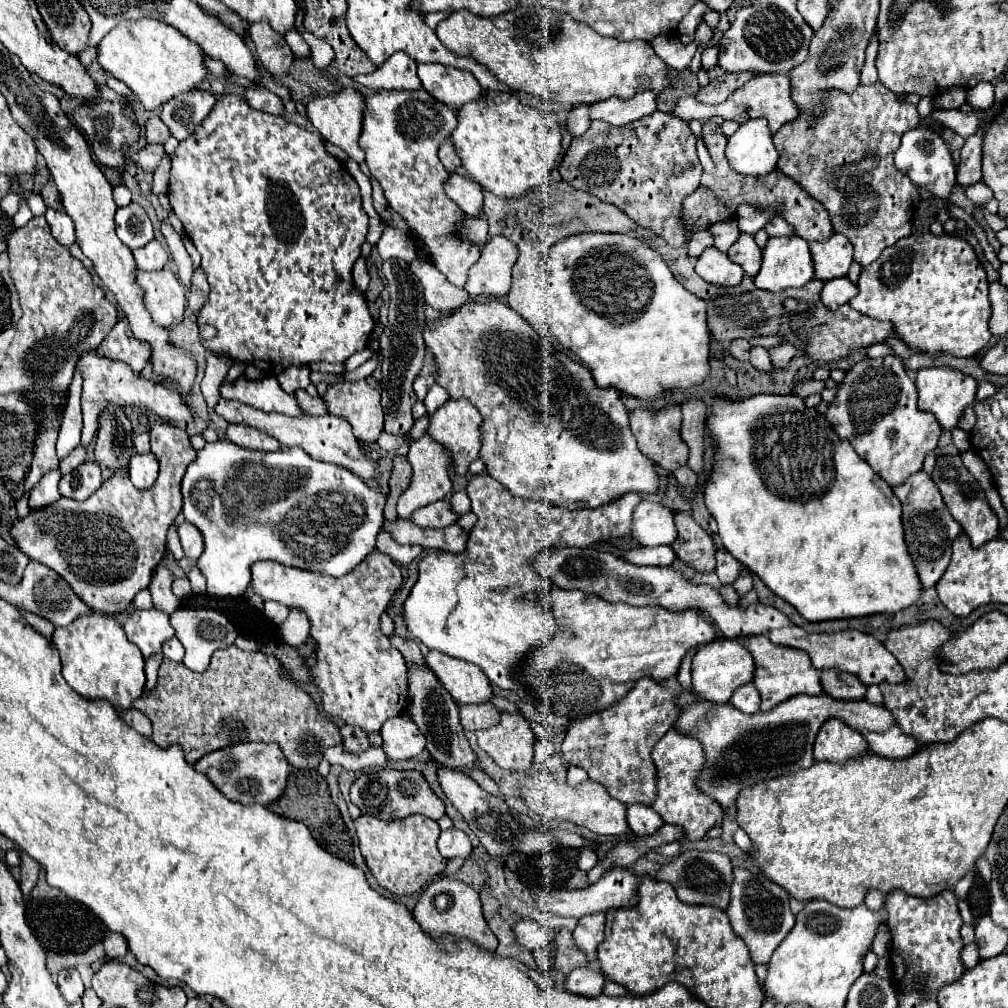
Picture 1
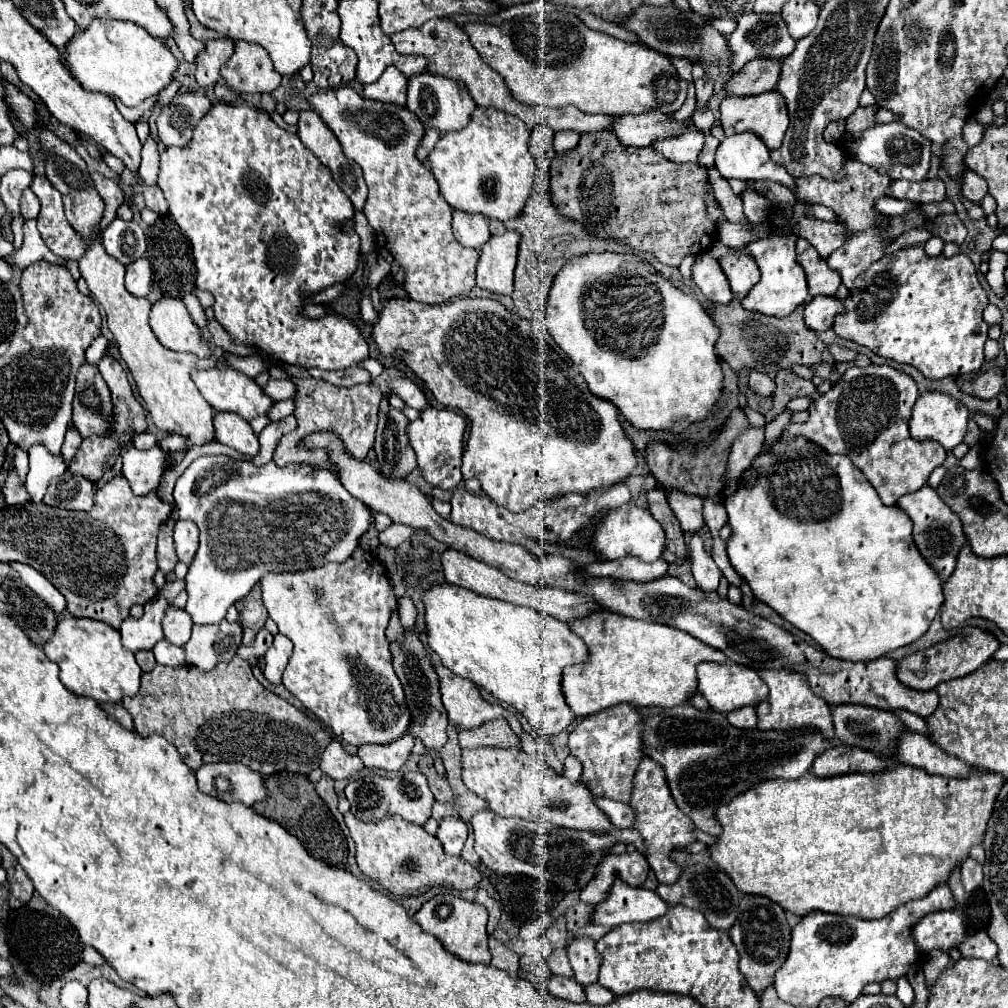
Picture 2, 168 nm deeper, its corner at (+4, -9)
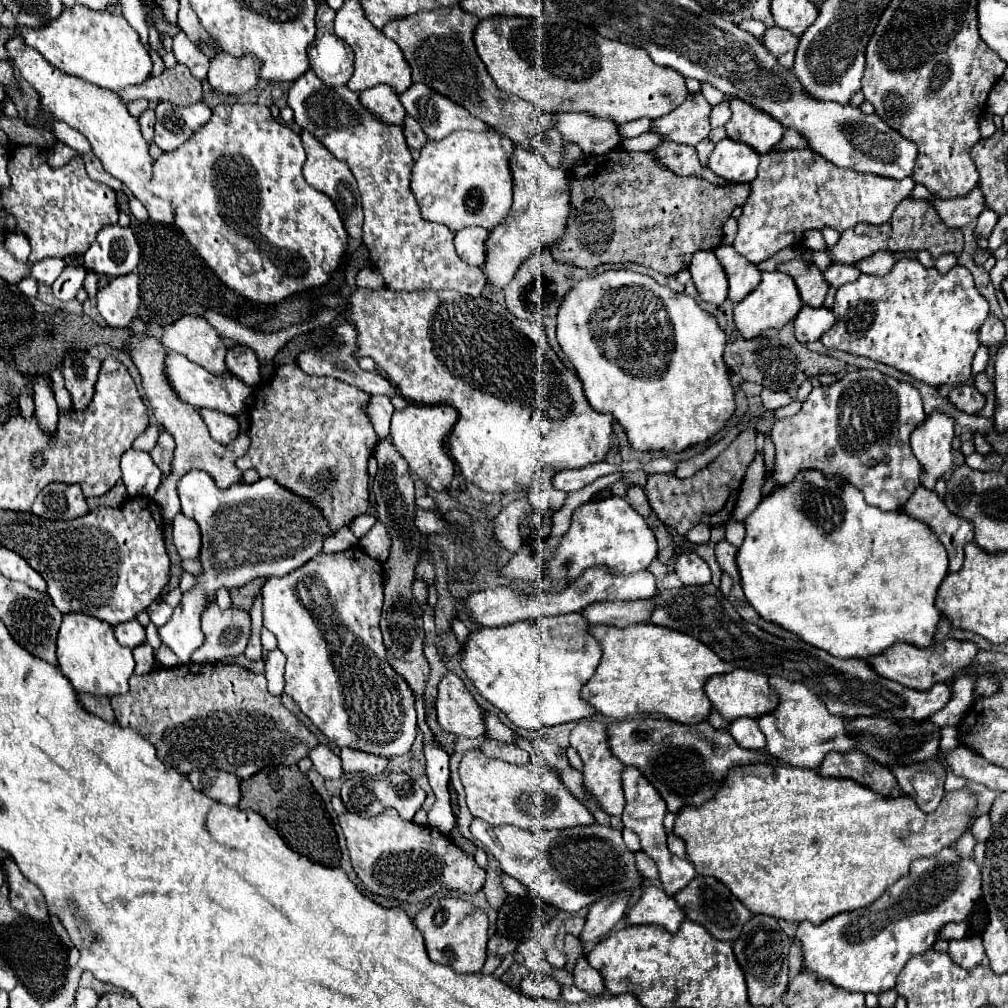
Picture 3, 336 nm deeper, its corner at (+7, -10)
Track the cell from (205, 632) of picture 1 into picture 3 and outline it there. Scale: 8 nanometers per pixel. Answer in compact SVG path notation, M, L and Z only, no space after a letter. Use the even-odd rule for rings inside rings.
M211 604L203 618L201 628L205 632L205 644L191 654L193 662L219 662L229 656L243 654L249 636L251 636L251 618L249 612L229 606L227 610L221 610L215 604Z

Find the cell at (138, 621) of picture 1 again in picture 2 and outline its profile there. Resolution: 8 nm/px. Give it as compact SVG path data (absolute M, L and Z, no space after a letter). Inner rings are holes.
M156 595L144 605L144 617L134 619L128 617L124 619L120 633L122 633L122 645L132 651L150 651L158 641L164 639L164 629L162 629L162 617L168 607L166 597Z

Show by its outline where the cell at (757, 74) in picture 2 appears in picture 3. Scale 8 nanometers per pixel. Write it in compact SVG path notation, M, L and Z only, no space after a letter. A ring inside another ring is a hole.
M773 26L767 30L763 44L767 46L769 52L773 52L779 60L781 66L789 68L793 66L793 58L795 58L795 46L799 44L799 36L791 34L789 30L783 30L779 26Z

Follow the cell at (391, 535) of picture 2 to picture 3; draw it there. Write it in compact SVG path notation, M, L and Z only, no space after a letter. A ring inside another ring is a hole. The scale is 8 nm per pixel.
M377 522L361 540L359 540L359 548L365 550L367 556L379 560L379 562L385 562L385 558L389 556L389 546L391 546L391 540L389 540L389 534L387 534L387 528Z

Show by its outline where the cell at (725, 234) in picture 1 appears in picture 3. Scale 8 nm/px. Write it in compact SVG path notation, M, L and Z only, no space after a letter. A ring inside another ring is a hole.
M773 270L773 272L763 272L761 276L763 276L761 284L747 298L743 298L739 304L735 304L735 310L733 310L735 326L741 332L741 336L747 340L757 338L767 330L783 328L789 320L795 318L795 314L803 306L799 292L797 292L797 286L793 284L793 278L789 274Z

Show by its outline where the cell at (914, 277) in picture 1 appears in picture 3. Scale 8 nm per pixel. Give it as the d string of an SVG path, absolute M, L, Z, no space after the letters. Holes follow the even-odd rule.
M903 258L881 278L861 274L855 282L841 286L831 310L835 314L835 324L821 336L823 346L893 366L899 372L937 388L943 384L961 386L971 378L971 362L979 348L979 328L989 316L989 302L977 292L967 268L957 264L947 274L939 274L935 268L927 270L917 260Z

